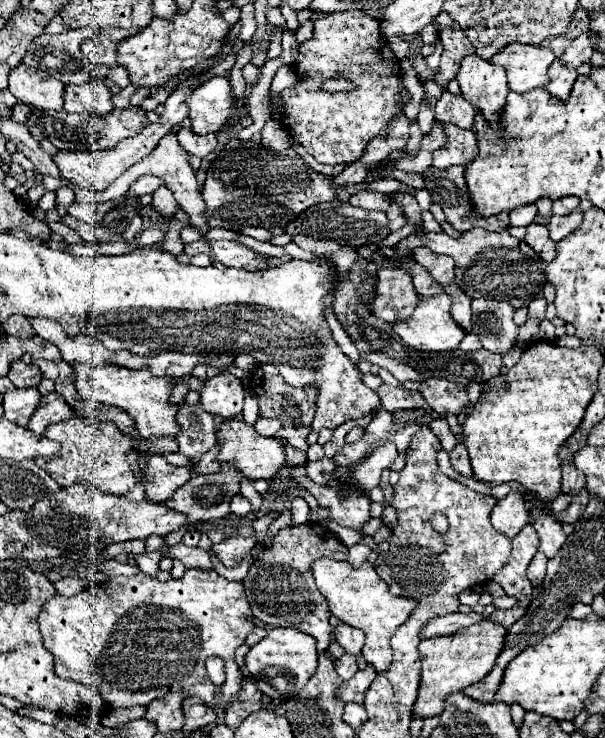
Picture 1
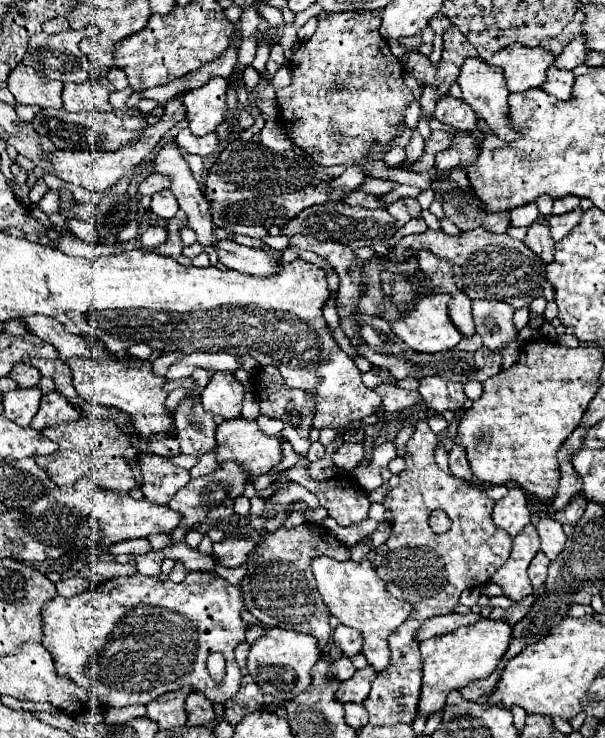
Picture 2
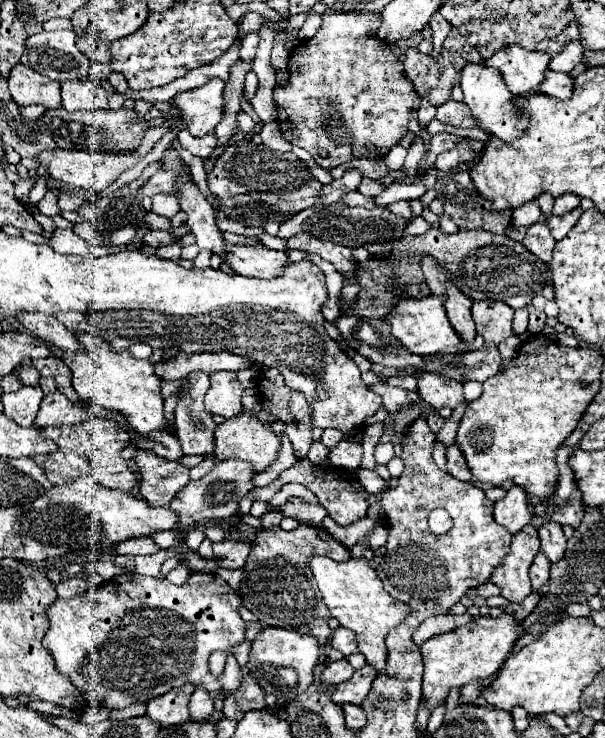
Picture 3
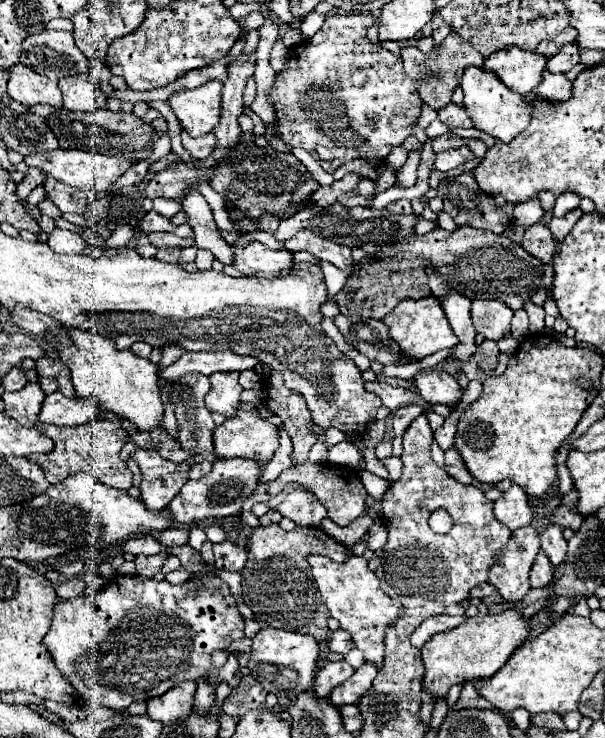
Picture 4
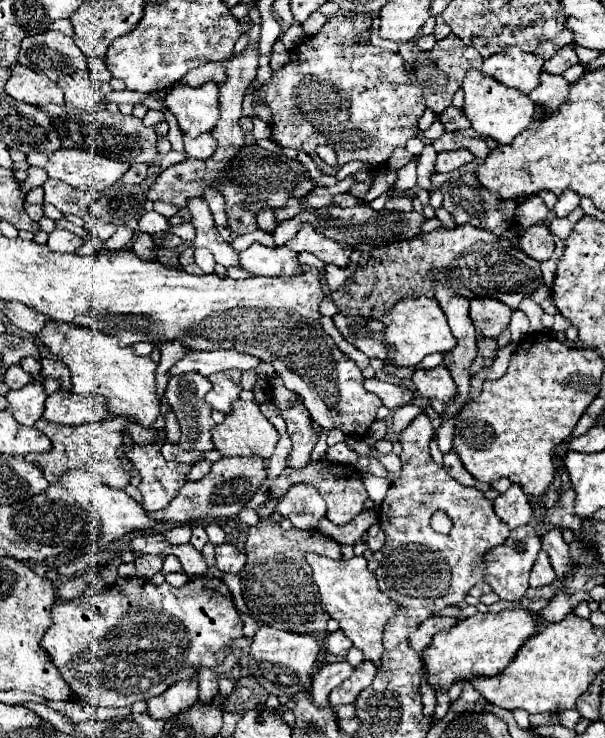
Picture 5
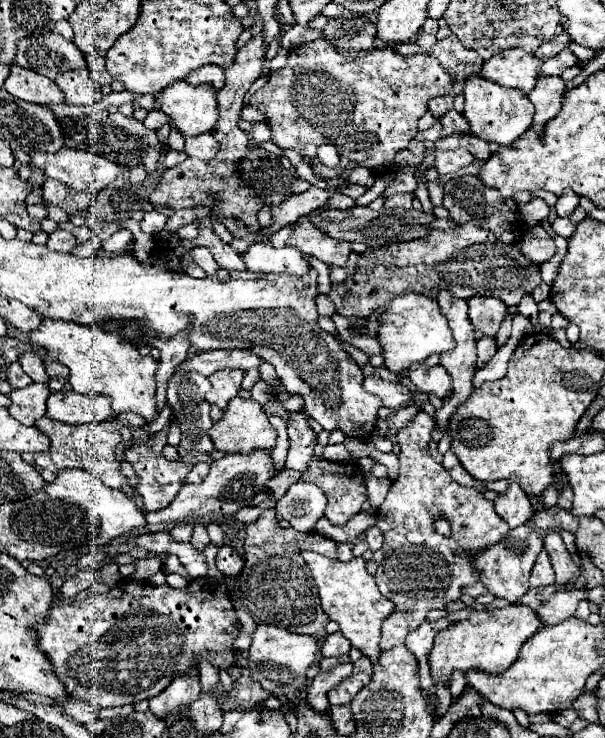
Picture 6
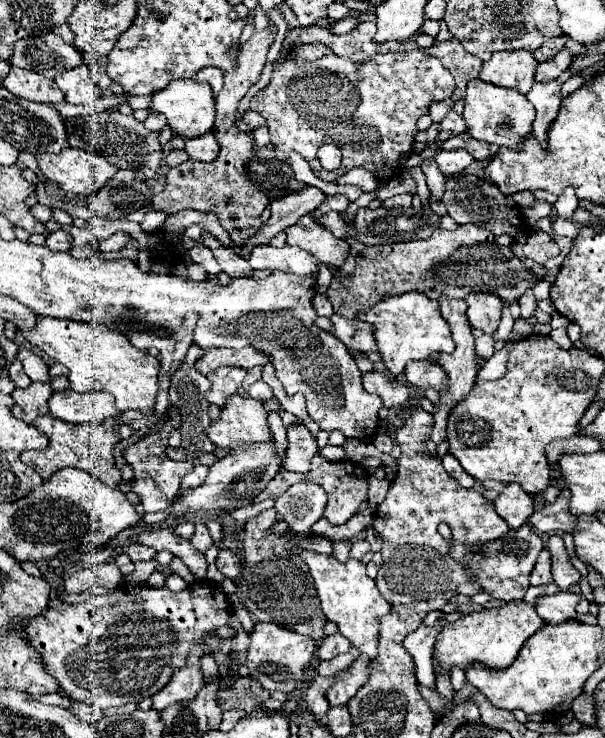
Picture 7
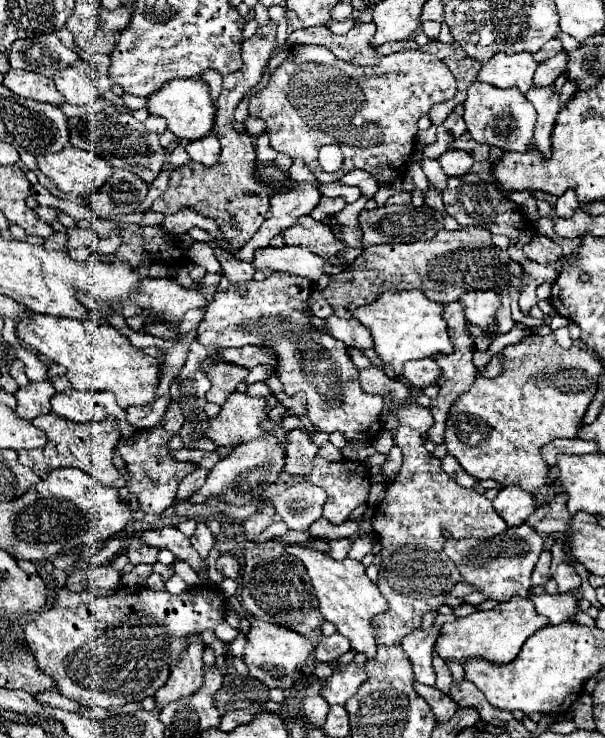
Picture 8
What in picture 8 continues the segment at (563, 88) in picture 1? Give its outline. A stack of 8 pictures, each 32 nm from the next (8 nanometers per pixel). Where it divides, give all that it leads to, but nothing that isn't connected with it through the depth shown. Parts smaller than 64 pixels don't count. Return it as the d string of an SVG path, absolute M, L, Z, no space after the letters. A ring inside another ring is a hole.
M552 86L548 88L530 88L526 98L532 102L532 106L538 112L538 122L536 122L536 130L534 130L534 146L536 150L544 156L550 158L550 150L552 150L552 128L556 124L556 116L560 110L560 102L558 102L558 92L552 90Z

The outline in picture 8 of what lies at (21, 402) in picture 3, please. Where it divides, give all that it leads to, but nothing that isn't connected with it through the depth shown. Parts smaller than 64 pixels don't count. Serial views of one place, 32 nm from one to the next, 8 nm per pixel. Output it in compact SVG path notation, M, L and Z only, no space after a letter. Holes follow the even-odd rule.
M50 380L30 382L26 388L18 388L16 390L16 398L18 398L16 414L24 420L34 420L36 416L48 414L52 410L50 398L54 394L56 394L56 390Z

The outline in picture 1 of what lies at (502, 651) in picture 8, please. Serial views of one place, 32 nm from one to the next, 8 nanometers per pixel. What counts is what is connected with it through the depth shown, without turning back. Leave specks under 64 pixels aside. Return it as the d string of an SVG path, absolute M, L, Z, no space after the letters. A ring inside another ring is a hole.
M482 620L474 626L460 628L456 634L422 640L420 642L422 680L420 680L420 692L418 692L418 700L414 708L414 718L440 716L448 694L460 692L466 686L488 676L496 664L496 658L504 650L506 634L508 634L506 626L496 624L492 620Z

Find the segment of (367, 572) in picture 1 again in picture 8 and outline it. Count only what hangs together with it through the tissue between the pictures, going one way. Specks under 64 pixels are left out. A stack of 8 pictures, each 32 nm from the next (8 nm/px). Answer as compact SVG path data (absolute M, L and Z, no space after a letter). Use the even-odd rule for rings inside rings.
M288 544L286 552L302 560L302 564L308 570L308 576L312 580L314 594L318 598L318 610L322 616L336 626L336 630L346 636L352 642L352 648L356 652L366 654L366 658L372 658L376 654L376 642L372 642L372 616L386 610L386 600L380 594L378 586L364 574L364 566L358 560L334 560L330 554L312 550L302 544Z

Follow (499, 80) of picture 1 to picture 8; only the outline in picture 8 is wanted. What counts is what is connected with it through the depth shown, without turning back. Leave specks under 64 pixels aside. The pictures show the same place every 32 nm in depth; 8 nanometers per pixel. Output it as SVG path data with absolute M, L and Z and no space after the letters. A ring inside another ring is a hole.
M474 82L468 88L468 98L464 102L464 122L476 142L498 146L504 152L526 152L534 142L536 110L516 88L502 90L492 84Z

